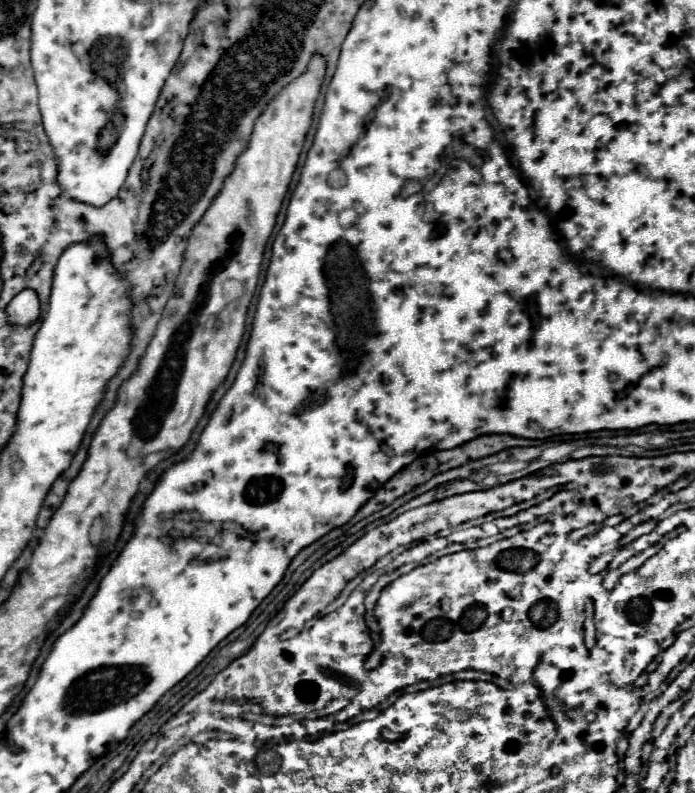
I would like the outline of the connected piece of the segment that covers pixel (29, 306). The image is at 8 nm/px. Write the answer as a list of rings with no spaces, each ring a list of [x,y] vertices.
[[[22,290],[6,308],[8,320],[12,324],[22,324],[28,326],[40,316],[40,300],[34,290]]]

